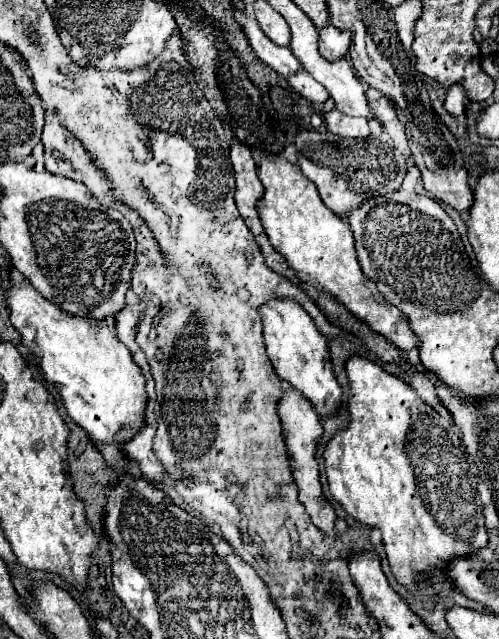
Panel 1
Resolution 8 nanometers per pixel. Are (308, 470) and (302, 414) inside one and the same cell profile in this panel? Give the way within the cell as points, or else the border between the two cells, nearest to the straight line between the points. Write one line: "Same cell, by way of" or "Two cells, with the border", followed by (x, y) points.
Same cell, by way of (299, 450)

